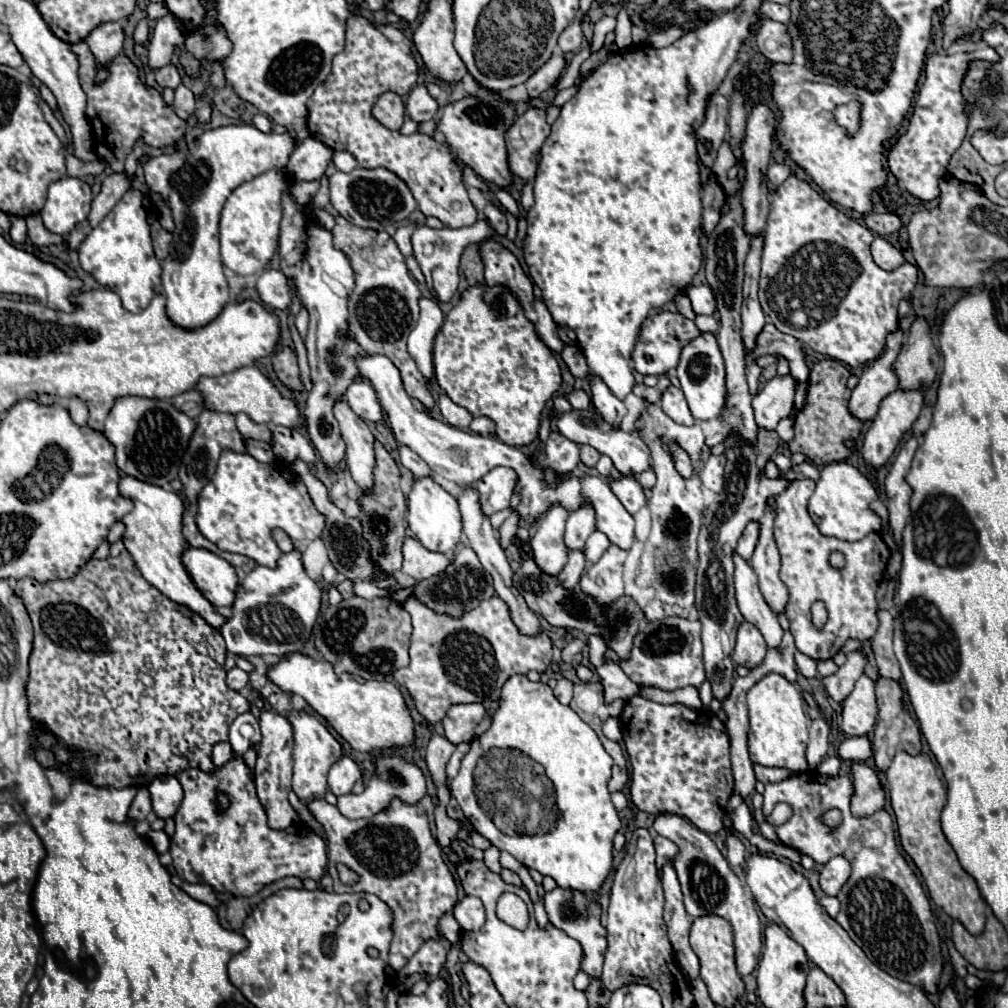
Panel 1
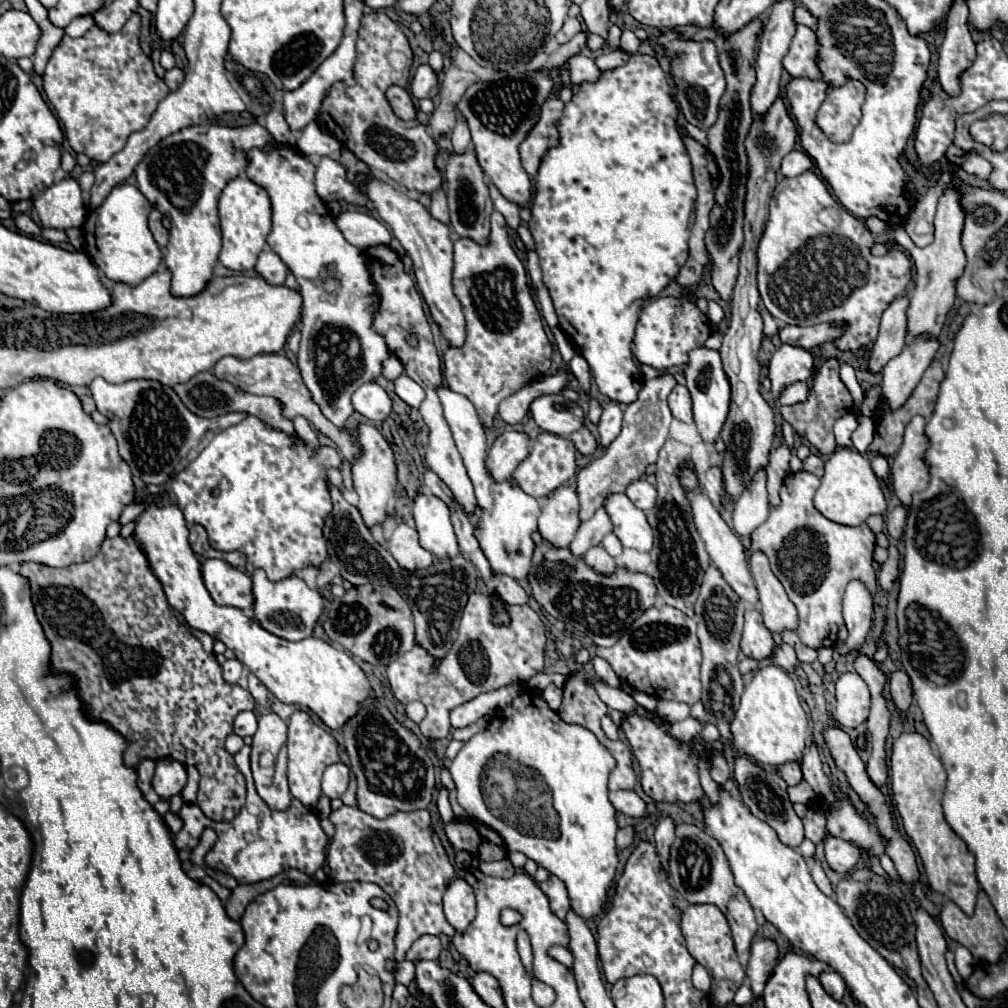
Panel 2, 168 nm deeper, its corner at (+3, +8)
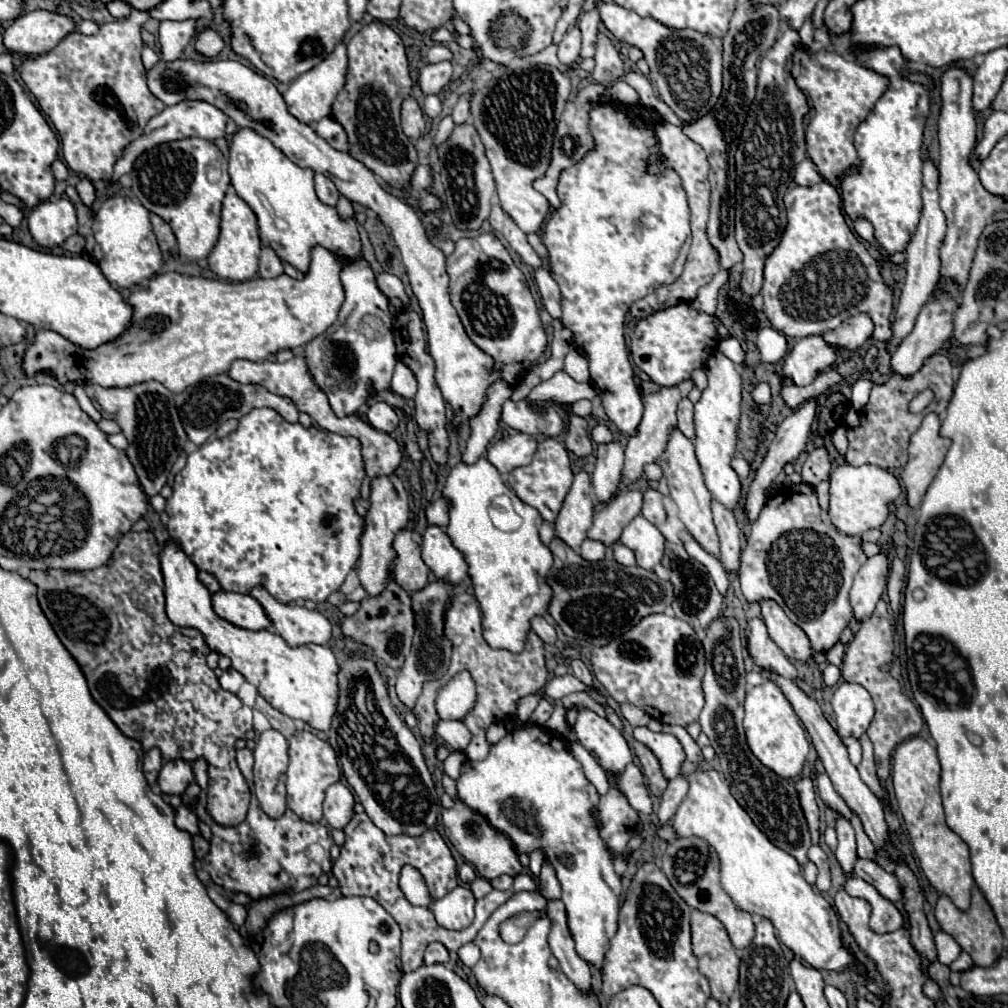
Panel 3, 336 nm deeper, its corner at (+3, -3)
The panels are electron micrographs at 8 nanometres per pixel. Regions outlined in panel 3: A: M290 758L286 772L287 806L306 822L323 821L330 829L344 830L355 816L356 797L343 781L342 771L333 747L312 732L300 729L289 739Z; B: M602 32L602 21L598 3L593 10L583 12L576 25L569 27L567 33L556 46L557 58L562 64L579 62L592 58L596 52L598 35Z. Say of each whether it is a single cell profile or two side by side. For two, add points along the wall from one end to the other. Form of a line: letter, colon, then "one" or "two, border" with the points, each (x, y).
A: two, border (342, 781), (335, 781), (324, 791), (321, 805), (323, 820)
B: two, border (577, 24), (581, 34), (579, 52), (581, 57)

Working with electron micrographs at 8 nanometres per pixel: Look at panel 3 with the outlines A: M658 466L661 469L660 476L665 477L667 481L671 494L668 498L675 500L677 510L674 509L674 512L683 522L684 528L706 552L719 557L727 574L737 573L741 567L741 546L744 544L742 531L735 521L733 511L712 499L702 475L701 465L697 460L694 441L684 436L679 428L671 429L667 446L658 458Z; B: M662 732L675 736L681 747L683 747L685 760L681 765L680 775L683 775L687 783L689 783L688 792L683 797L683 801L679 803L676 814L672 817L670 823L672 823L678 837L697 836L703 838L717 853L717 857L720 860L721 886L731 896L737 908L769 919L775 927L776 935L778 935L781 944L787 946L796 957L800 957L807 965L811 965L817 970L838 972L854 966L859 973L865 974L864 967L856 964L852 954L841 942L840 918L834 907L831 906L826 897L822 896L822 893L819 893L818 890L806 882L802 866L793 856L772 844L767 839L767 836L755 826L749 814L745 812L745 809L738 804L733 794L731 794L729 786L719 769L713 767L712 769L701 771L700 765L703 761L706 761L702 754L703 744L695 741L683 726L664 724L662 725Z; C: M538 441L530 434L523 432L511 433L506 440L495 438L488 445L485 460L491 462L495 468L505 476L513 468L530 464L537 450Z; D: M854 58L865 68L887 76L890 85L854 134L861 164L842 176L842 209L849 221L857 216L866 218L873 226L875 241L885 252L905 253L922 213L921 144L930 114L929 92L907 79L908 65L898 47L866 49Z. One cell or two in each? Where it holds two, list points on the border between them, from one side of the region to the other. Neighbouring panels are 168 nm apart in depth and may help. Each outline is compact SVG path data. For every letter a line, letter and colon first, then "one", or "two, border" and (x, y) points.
A: two, border (712, 499), (710, 501), (710, 510), (718, 539), (718, 555)
B: one
C: one
D: one

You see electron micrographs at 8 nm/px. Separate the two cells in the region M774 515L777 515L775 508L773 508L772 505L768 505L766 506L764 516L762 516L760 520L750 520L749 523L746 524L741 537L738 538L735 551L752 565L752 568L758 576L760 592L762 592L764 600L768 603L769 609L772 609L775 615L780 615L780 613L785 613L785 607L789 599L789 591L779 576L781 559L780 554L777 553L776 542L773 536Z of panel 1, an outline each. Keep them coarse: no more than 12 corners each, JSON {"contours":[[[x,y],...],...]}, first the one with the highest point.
{"contours":[[[772,505],[759,520],[749,563],[775,615],[785,613],[789,591],[780,580]],[[750,520],[735,545],[746,561],[755,552],[759,520]]]}

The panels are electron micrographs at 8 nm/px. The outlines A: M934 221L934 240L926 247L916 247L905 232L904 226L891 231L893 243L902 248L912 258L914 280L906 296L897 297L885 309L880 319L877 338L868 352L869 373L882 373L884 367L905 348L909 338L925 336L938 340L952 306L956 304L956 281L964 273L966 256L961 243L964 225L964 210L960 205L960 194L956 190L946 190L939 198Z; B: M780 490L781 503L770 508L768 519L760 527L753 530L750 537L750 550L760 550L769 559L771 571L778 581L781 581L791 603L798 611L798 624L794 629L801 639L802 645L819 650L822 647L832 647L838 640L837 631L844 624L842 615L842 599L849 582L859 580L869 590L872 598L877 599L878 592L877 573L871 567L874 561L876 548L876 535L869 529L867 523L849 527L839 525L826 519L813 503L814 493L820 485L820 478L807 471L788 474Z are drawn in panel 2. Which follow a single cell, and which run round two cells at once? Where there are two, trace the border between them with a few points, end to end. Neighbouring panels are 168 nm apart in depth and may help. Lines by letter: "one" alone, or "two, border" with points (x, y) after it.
A: two, border (907, 295), (905, 331), (909, 337)
B: one

